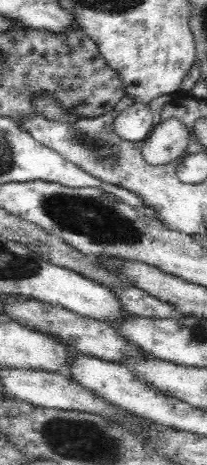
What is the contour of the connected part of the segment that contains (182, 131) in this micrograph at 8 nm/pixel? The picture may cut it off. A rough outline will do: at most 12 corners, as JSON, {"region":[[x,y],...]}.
{"region":[[161,121],[144,139],[145,161],[156,166],[185,156],[189,130]]}

